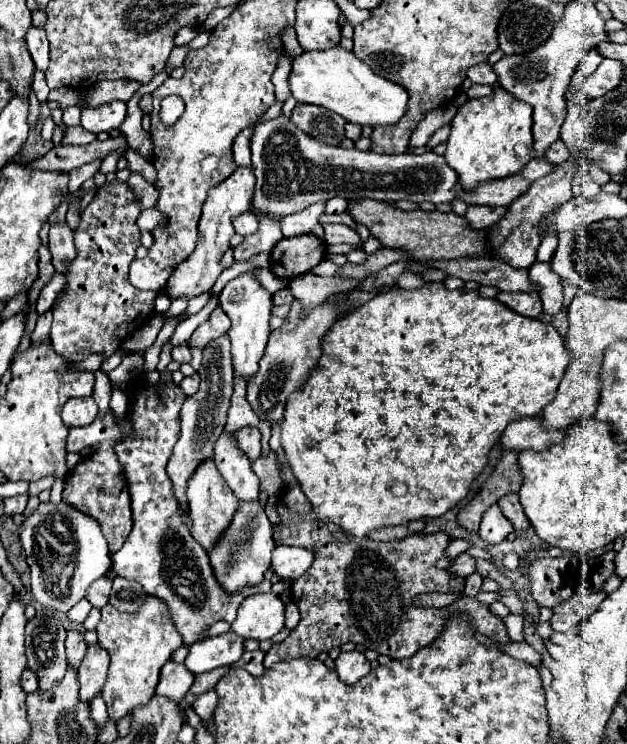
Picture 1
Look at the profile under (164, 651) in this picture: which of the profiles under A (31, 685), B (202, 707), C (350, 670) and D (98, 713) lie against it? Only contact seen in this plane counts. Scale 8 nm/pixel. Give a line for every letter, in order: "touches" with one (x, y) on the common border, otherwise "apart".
A: apart
B: apart
C: apart
D: touches (105, 704)

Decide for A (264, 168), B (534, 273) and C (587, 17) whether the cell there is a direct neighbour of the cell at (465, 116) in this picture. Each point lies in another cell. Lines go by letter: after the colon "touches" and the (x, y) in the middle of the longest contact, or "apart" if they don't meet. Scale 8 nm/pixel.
A: touches (453, 170)
B: apart
C: touches (525, 102)

